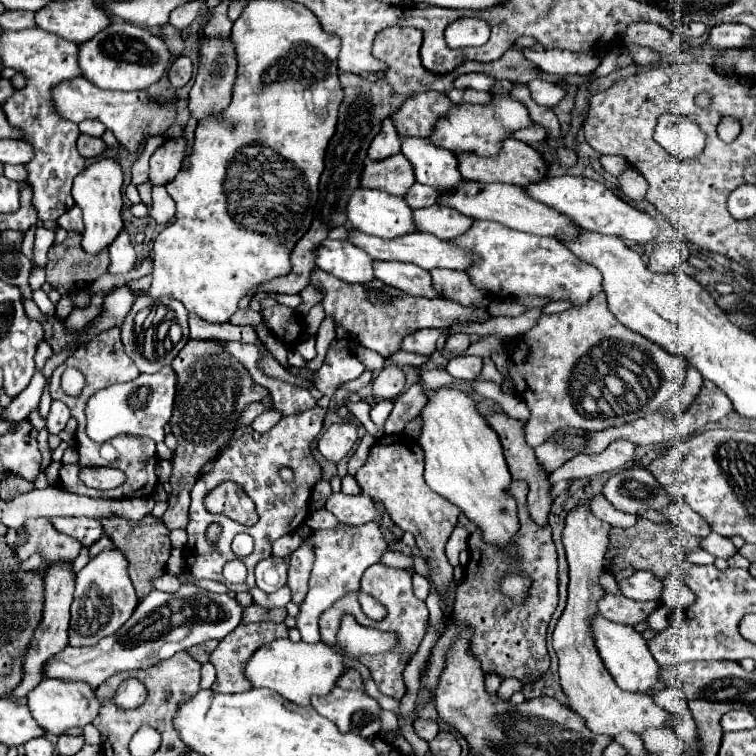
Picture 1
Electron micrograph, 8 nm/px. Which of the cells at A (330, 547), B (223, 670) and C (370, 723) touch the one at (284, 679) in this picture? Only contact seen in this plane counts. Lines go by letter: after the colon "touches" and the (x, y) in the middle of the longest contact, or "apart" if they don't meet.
A: touches (310, 642)
B: touches (250, 657)
C: touches (321, 695)

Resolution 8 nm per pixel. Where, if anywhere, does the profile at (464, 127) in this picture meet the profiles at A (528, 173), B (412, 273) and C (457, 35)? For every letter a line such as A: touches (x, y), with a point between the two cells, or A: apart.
A: touches (481, 154)
B: apart
C: apart

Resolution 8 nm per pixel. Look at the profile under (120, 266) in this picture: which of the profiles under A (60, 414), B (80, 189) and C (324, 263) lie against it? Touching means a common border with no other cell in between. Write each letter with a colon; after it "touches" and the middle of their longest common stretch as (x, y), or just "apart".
A: apart
B: touches (115, 238)
C: apart

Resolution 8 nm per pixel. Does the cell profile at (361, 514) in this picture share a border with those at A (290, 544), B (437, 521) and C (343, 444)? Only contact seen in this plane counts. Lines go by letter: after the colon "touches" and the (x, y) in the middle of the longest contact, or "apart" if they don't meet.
A: apart
B: touches (367, 495)
C: apart

